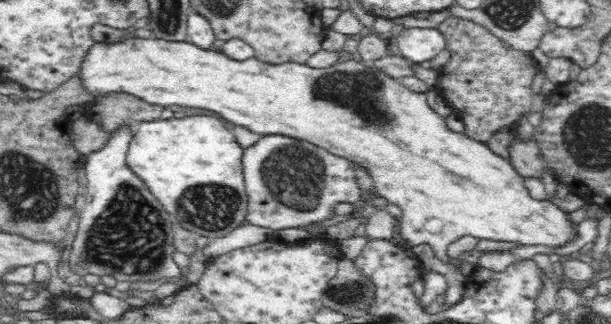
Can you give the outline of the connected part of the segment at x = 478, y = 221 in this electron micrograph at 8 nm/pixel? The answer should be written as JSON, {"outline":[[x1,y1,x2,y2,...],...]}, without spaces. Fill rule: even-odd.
{"outline":[[127,39,123,43,115,43,115,45,105,45,94,43,95,47,91,47,91,51,85,55,83,59,83,65,81,65,79,71,82,77,83,85,91,92,95,93,95,97,103,93,109,93,109,91,125,91,125,93,131,93,131,95,137,95,141,99,145,99,147,103,159,103,159,105,181,105,181,107,195,107,195,109,209,109,209,111,215,111,219,113,223,119,235,123,235,125,241,125,253,133,259,133,259,135,287,135,287,137,293,137,293,139,303,139,303,141,309,141,321,149,327,149,329,153,337,157,345,157,345,159,351,159,353,164,357,163,356,166,365,168,371,181,373,182,372,195,385,197,390,204,399,206,399,209,403,213,403,219,400,225,400,232,404,239,407,239,411,243,411,247,417,246,421,243,427,243,431,245,431,249,435,252,435,255,443,261,443,263,451,263,455,265,457,269,461,270,463,275,468,276,473,270,467,264,461,264,460,258,451,258,448,254,448,245,453,243,455,239,463,237,463,235,471,235,479,239,493,239,493,241,509,241,514,242,518,245,547,245,551,248,559,248,567,242,575,239,576,226,577,224,572,223,568,218,568,213,561,210,553,202,548,199,543,201,537,201,527,191,524,180,515,168,510,164,509,160,503,158,491,152,491,149,484,143,475,141,469,138,466,134,456,133,449,130,446,124,445,118,439,115,427,102,429,100,428,93,415,93,411,91,407,86,404,86,399,80,389,77,385,72,379,71,379,69,371,66,365,66,361,61,347,60,339,62,326,69,316,69,309,67,307,64,285,62,285,63,263,63,263,61,257,61,255,57,251,59,245,59,245,61,235,61,235,59,229,59,225,53,219,53,216,50,210,50,207,48,197,47,194,43,187,41,159,41,159,39]]}

